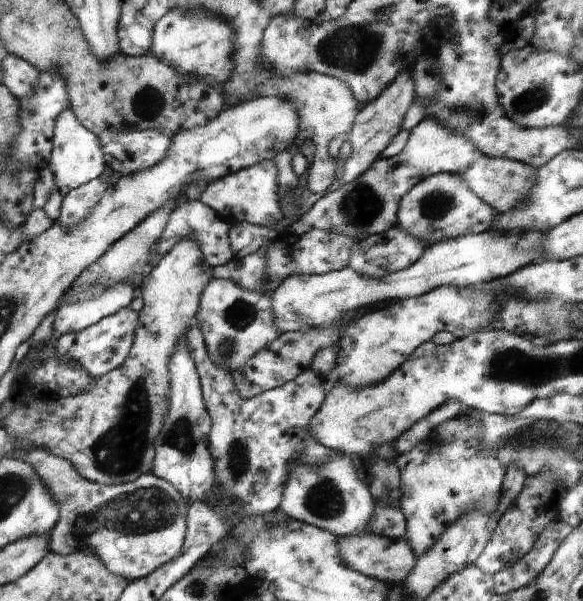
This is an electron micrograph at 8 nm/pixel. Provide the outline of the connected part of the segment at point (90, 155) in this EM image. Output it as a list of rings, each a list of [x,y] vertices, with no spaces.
[[[71,107],[63,110],[61,116],[54,124],[53,149],[49,162],[49,170],[53,172],[53,190],[47,198],[47,204],[41,208],[52,221],[57,222],[60,210],[62,209],[62,200],[67,196],[69,190],[73,190],[82,184],[85,184],[98,176],[102,175],[105,170],[105,159],[103,158],[103,149],[101,148],[101,140],[96,134],[89,132],[87,128],[75,118]]]

